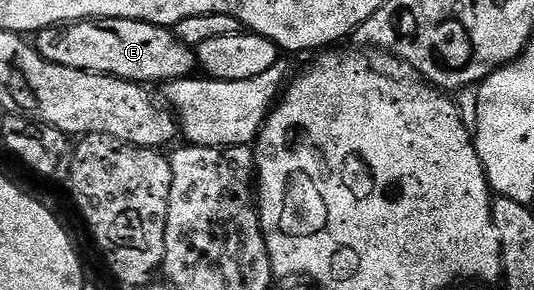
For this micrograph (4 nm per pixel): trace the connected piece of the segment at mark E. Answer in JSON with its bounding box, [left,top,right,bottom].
[33,18,197,84]

